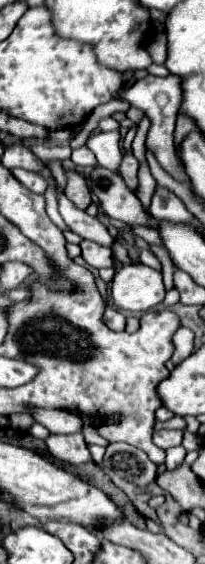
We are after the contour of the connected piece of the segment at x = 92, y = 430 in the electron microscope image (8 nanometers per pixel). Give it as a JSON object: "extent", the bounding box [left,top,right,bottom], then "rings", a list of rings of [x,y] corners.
{"extent":[82,416,110,448],"rings":[[[82,416],[82,418],[84,421],[82,433],[84,435],[86,443],[96,444],[99,446],[104,446],[104,448],[106,448],[110,442],[98,434],[95,426],[96,420],[91,420],[92,418],[88,418],[88,416]]]}

